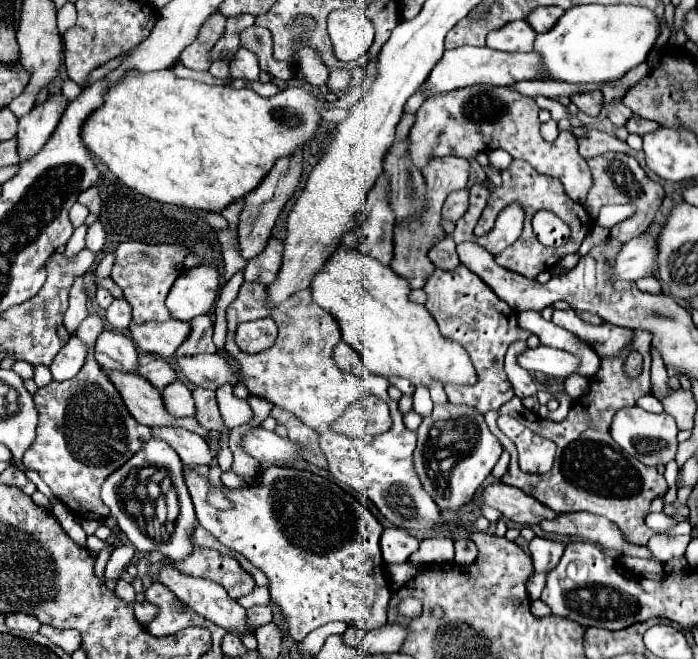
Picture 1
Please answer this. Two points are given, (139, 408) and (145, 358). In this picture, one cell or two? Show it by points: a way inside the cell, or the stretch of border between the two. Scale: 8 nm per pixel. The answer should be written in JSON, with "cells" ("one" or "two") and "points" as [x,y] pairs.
{"cells":"two","points":[[136,372],[144,377],[144,379],[147,379],[152,387],[161,392]]}

